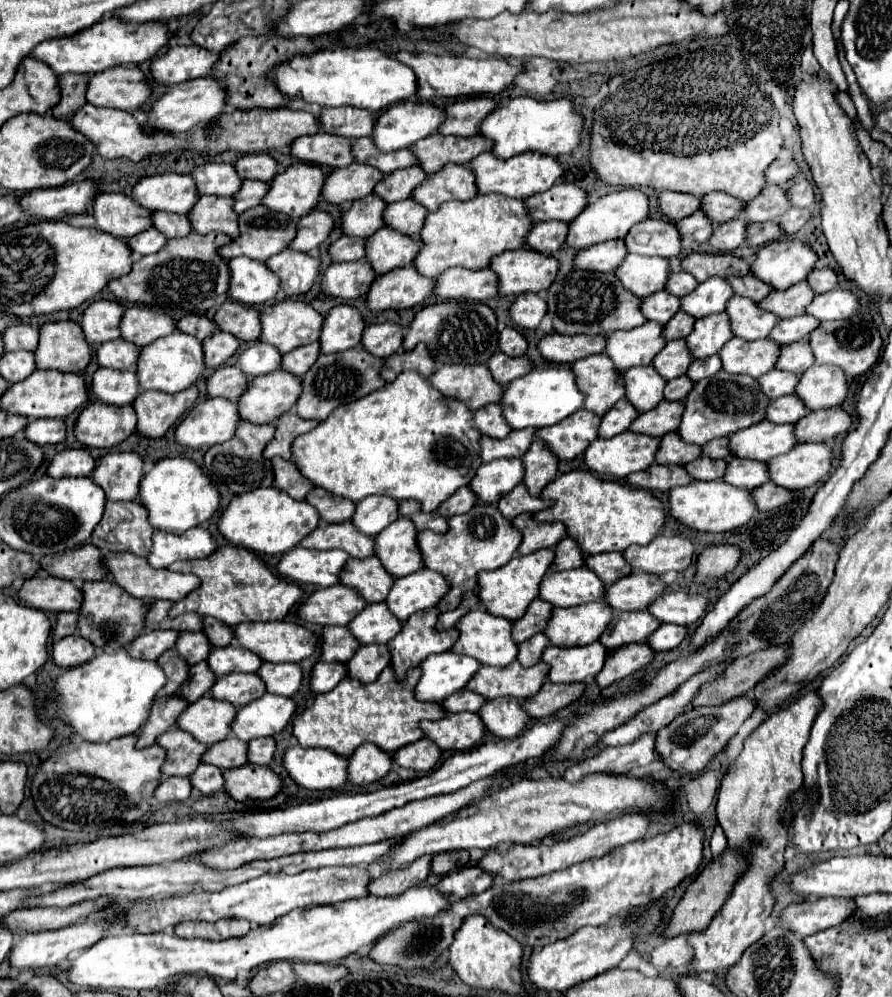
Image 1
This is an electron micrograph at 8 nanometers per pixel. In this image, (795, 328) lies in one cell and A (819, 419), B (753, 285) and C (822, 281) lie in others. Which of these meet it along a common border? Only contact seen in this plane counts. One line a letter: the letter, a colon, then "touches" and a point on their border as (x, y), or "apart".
A: apart
B: apart
C: apart

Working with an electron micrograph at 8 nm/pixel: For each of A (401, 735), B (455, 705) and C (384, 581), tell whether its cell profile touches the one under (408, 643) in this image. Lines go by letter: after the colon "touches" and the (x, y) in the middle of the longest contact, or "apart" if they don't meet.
A: touches (393, 673)
B: apart
C: apart

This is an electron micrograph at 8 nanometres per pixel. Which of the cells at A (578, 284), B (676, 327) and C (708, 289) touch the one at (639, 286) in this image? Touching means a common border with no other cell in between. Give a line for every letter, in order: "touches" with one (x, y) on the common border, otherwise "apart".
A: touches (624, 286)
B: apart
C: apart

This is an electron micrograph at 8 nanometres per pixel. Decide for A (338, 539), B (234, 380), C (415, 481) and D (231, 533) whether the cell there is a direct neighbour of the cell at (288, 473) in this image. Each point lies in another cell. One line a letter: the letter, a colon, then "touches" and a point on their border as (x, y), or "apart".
A: apart
B: apart
C: touches (301, 474)
D: touches (287, 494)

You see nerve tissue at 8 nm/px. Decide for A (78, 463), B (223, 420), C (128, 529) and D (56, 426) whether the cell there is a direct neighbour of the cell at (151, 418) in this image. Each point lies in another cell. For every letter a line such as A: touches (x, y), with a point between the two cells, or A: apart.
A: apart
B: touches (181, 417)
C: apart
D: apart

